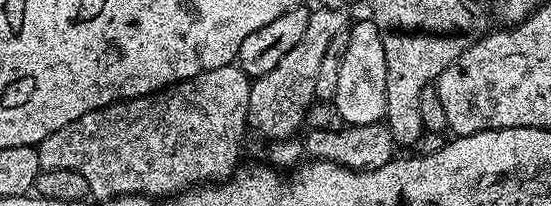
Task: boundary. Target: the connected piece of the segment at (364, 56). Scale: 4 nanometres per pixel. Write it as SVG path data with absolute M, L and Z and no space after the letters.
M370 20L350 23L349 44L341 60L333 103L348 126L373 124L385 119L385 48L381 45L381 32L377 32L377 24Z

